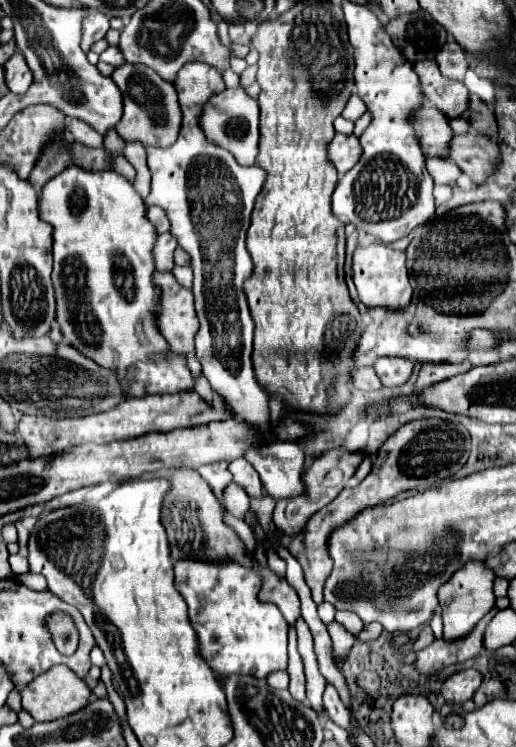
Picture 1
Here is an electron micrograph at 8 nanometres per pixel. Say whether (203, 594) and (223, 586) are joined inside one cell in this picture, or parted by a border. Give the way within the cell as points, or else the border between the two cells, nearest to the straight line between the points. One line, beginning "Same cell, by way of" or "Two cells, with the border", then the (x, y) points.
Same cell, by way of (209, 596)

